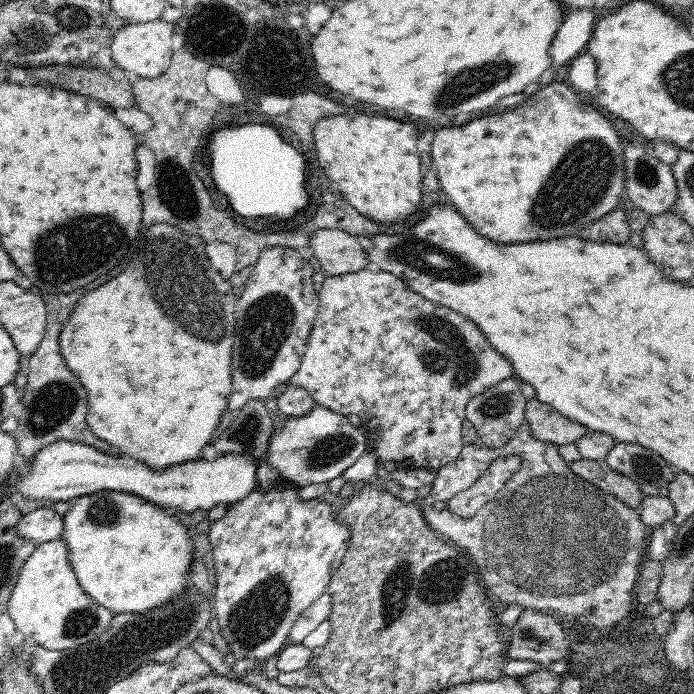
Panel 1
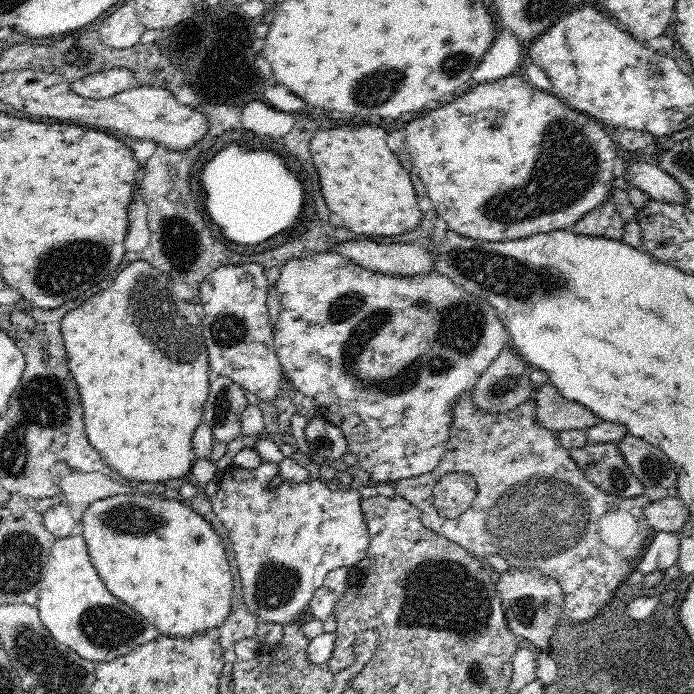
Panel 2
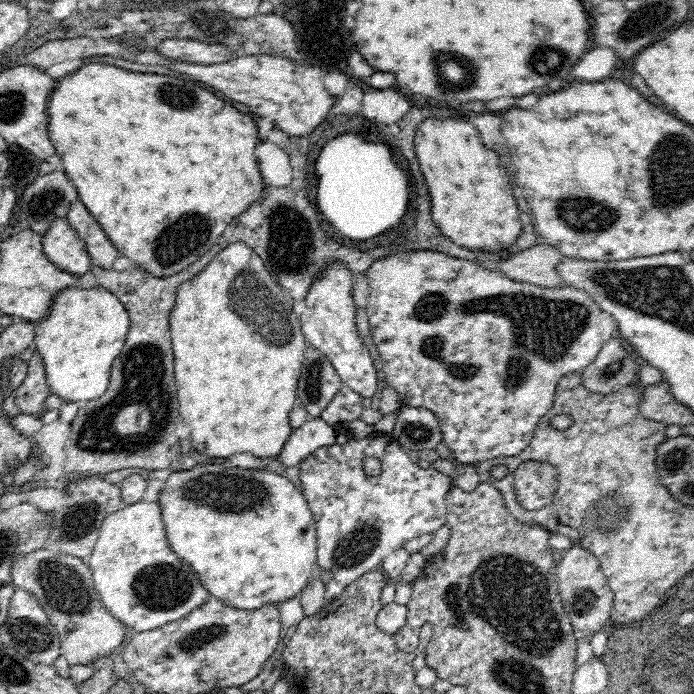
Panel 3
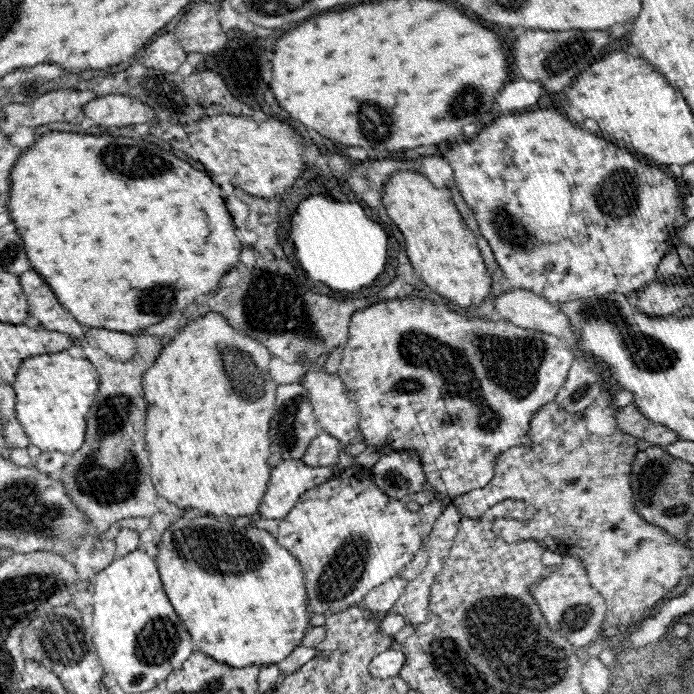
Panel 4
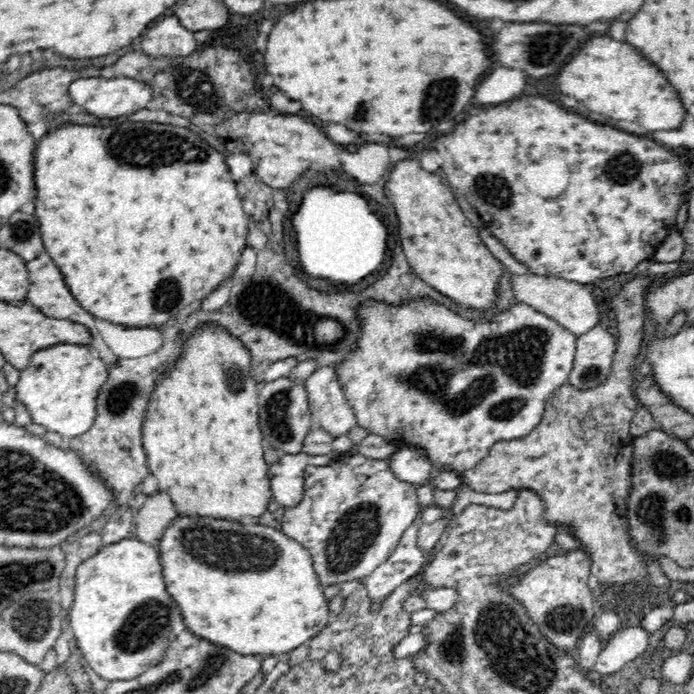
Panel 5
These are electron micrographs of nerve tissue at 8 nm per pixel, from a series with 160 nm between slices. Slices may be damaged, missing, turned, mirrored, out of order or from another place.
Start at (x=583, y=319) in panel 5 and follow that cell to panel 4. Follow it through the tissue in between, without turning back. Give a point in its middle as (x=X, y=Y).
(x=527, y=311)

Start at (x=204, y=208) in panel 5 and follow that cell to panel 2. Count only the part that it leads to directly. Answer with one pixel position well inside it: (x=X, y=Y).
(x=45, y=203)

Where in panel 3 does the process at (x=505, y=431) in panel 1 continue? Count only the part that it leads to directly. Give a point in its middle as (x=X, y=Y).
(x=615, y=367)

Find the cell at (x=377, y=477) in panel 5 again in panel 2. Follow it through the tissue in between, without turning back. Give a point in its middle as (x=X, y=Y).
(x=283, y=544)

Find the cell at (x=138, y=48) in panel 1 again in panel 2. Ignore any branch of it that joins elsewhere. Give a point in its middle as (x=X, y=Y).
(x=108, y=83)

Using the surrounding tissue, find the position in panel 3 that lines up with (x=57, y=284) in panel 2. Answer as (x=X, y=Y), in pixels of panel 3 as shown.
(x=154, y=246)

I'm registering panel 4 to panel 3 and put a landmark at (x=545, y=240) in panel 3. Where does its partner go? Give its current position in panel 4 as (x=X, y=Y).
(x=495, y=273)

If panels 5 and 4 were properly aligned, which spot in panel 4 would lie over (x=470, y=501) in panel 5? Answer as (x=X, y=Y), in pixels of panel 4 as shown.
(x=475, y=514)

